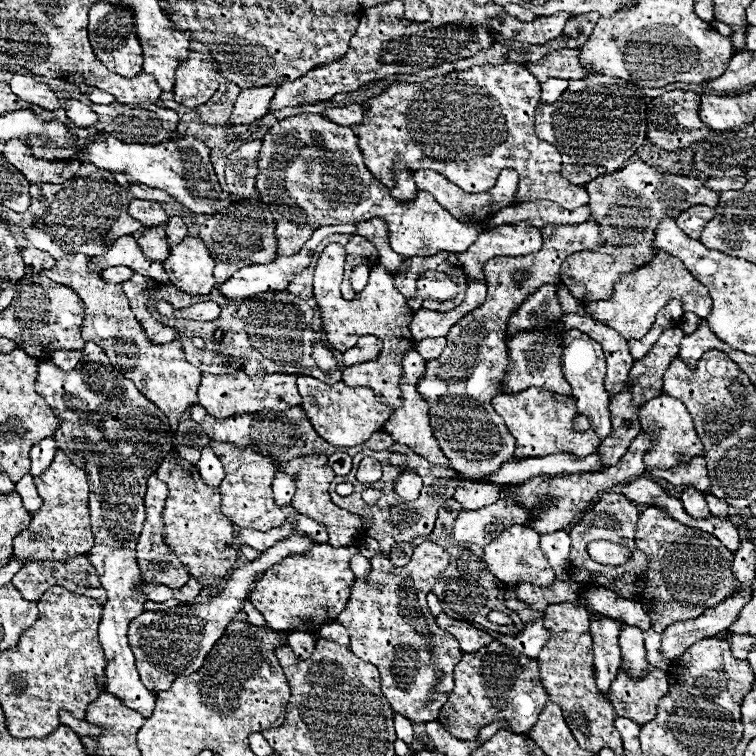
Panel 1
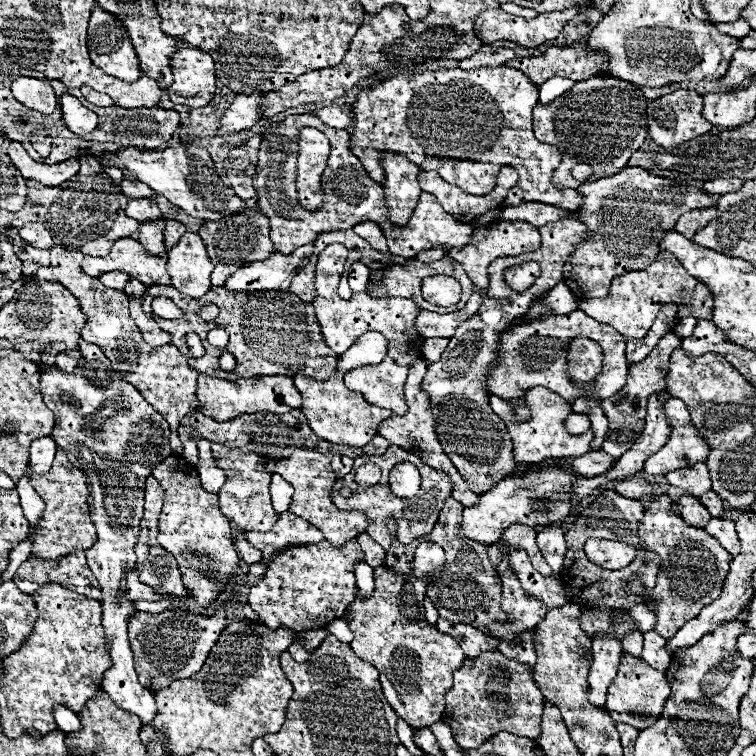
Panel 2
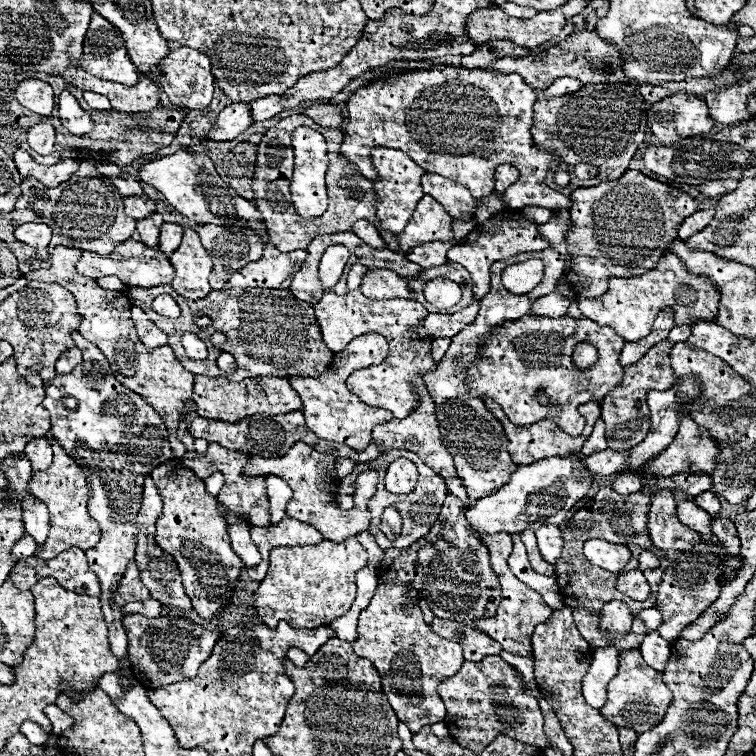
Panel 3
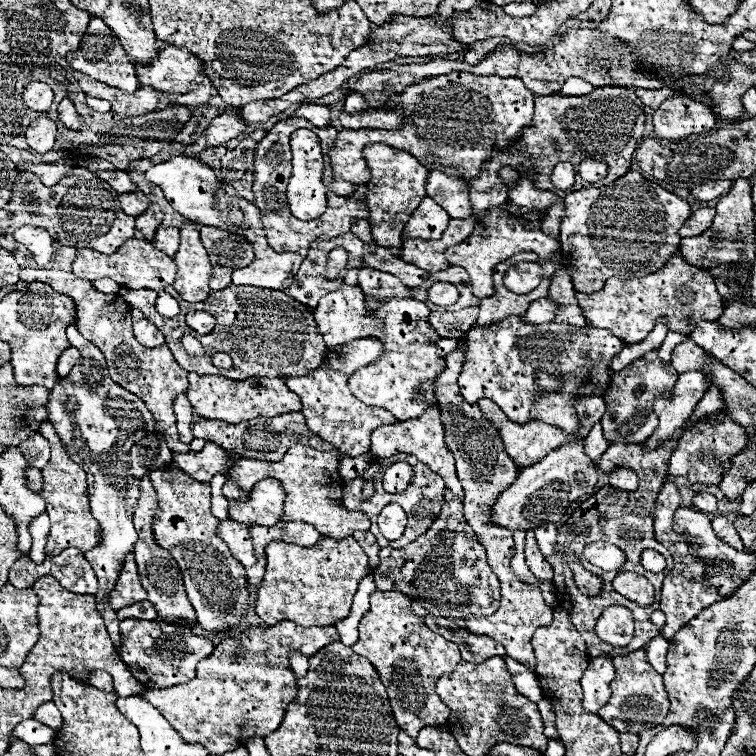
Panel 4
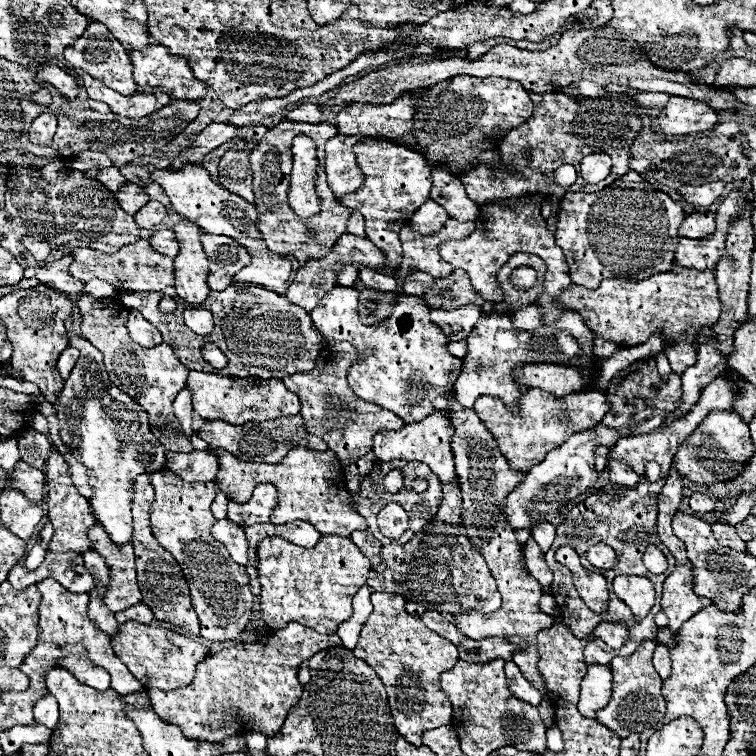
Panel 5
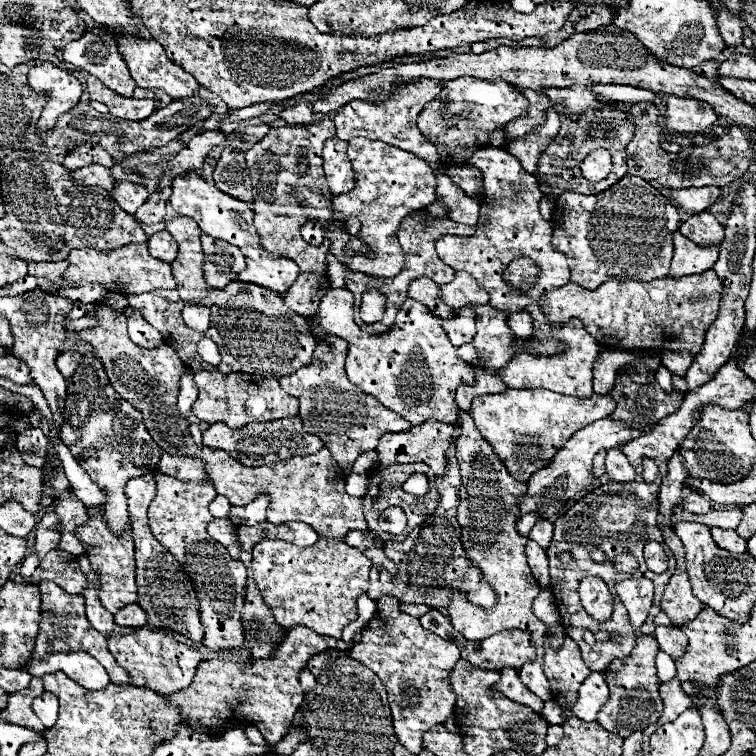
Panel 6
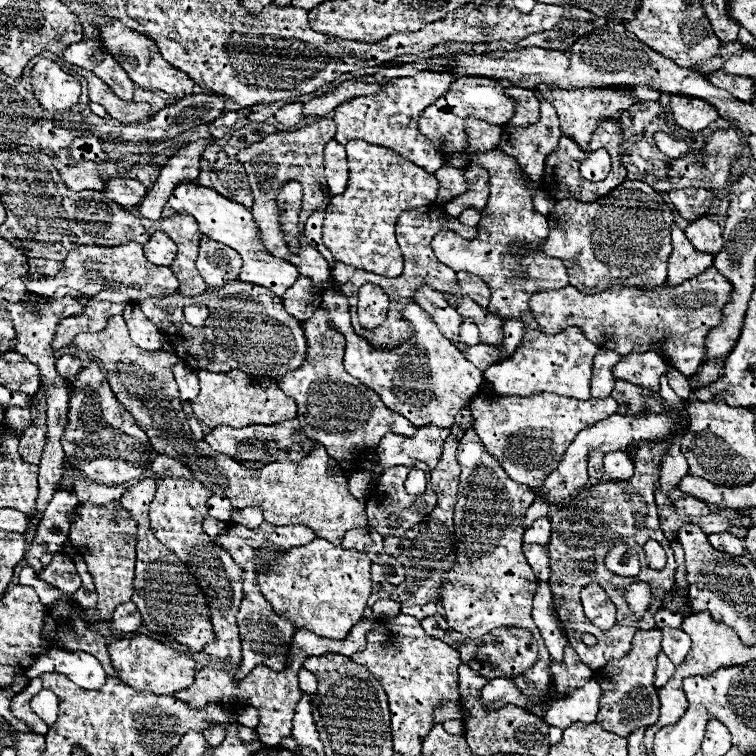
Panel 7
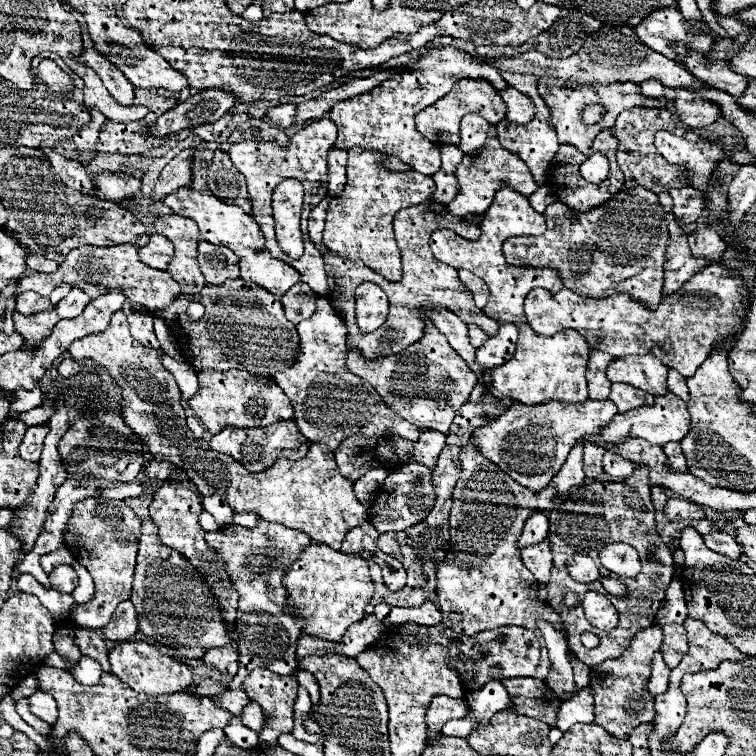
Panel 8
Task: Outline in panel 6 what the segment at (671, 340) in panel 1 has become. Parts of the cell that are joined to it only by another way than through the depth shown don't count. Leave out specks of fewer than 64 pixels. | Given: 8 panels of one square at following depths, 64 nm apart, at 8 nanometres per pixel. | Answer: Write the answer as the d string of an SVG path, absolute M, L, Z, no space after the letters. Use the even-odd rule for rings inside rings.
M626 374L616 376L616 384L610 396L614 396L616 400L616 410L612 418L642 426L674 414L684 400L684 396L678 396L678 392L672 392L672 396L662 392L658 382L640 386L632 382Z

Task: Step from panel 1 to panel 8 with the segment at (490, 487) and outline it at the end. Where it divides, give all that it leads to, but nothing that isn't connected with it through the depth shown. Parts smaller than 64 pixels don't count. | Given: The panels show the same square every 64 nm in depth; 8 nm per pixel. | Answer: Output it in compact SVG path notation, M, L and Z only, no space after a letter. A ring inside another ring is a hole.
M424 430L422 438L418 442L402 440L398 436L394 436L392 440L394 440L396 454L398 454L400 460L416 460L418 464L424 464L430 470L434 470L436 462L438 462L438 456L444 448L446 436L442 436L440 432L434 432L434 430ZM406 452L412 452L412 456L406 456Z

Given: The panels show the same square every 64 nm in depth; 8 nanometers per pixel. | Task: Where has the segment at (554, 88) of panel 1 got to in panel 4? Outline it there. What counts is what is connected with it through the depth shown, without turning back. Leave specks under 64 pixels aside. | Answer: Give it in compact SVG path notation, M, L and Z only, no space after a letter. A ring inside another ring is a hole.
M580 78L568 80L558 90L558 94L562 94L562 96L586 96L586 94L592 94L592 92L594 92L594 86L590 82L586 82L586 80L580 80Z

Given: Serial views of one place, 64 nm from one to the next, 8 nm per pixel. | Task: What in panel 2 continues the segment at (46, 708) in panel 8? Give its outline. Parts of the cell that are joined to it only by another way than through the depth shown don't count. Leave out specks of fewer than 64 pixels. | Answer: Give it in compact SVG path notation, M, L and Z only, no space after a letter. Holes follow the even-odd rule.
M60 704L54 706L52 714L54 714L54 720L56 720L60 732L76 732L76 728L80 726L78 716L72 710L68 710L66 706L60 706Z

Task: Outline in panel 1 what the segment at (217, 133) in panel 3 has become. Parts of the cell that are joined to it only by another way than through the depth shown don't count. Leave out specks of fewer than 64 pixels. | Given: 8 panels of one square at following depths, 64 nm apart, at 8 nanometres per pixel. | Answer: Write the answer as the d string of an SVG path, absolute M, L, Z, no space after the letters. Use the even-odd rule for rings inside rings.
M270 84L268 88L250 88L242 90L234 102L232 116L228 118L226 126L240 126L240 124L252 124L266 116L268 102L274 96L278 86Z

